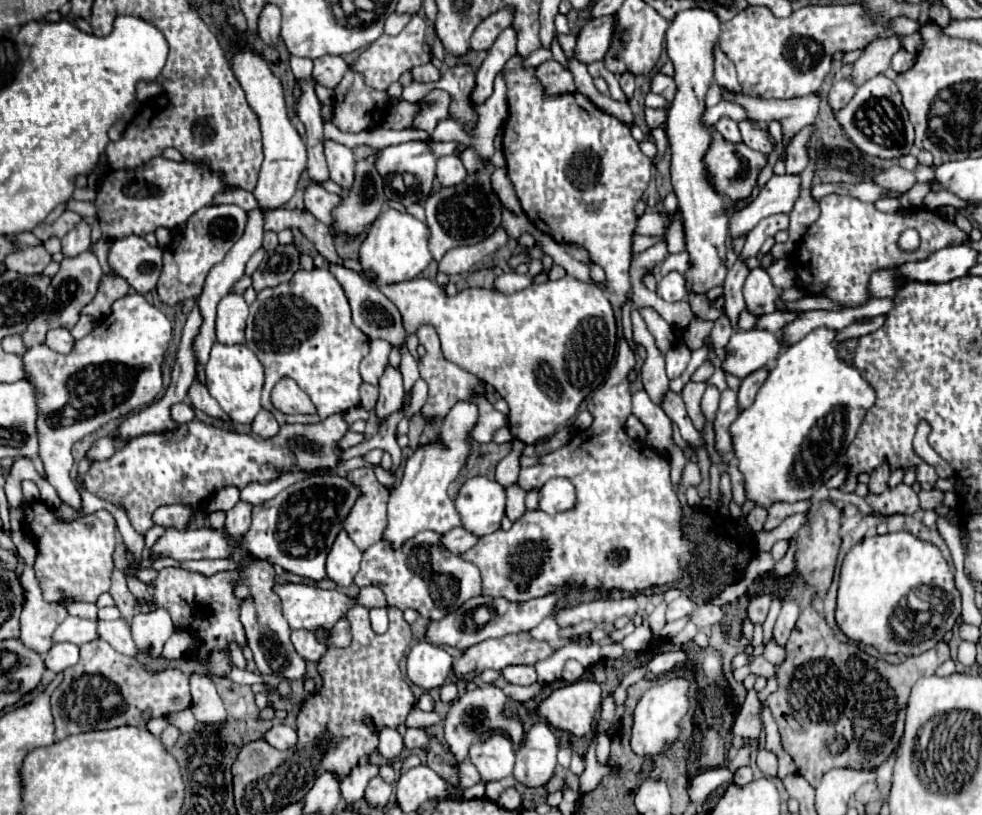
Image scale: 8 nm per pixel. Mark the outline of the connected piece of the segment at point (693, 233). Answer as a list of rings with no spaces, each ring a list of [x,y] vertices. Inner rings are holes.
[[[688,9],[680,11],[666,31],[666,51],[674,63],[674,81],[676,97],[668,109],[666,135],[672,151],[672,185],[678,197],[678,207],[684,219],[686,231],[686,251],[690,253],[692,267],[686,273],[688,289],[706,293],[712,287],[718,287],[726,279],[726,235],[728,235],[728,197],[720,195],[712,187],[712,177],[706,171],[704,155],[712,145],[712,125],[702,121],[706,111],[706,91],[714,79],[714,59],[712,47],[718,43],[720,19],[712,11]]]

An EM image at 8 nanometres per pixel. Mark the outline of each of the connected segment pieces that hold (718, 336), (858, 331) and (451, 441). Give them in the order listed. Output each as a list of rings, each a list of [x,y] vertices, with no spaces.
[[[720,317],[716,323],[714,323],[714,329],[710,333],[710,339],[712,339],[712,345],[714,345],[714,353],[718,355],[720,361],[726,359],[726,345],[728,345],[728,339],[732,335],[732,327],[730,327],[730,321],[726,317]]]
[[[878,315],[876,319],[872,319],[870,323],[854,323],[854,325],[850,325],[850,327],[846,327],[844,331],[840,331],[838,335],[836,335],[836,341],[846,341],[846,339],[858,339],[858,337],[862,337],[862,335],[868,335],[868,333],[872,333],[872,331],[876,331],[876,329],[880,329],[882,325],[884,325],[884,321],[886,321],[886,315]]]
[[[472,401],[456,403],[450,413],[442,419],[442,427],[438,439],[418,447],[406,463],[404,477],[400,485],[390,493],[388,501],[388,527],[384,531],[384,539],[392,543],[392,547],[400,547],[404,541],[414,537],[418,531],[434,529],[438,533],[450,531],[460,523],[460,513],[456,511],[454,501],[448,497],[448,485],[458,477],[460,469],[472,455],[472,431],[478,421],[478,407]]]

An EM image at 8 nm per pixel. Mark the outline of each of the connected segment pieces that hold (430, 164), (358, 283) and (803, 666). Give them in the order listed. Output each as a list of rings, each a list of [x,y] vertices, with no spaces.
[[[408,141],[402,145],[392,145],[376,153],[376,169],[382,177],[394,177],[410,173],[416,177],[422,199],[432,193],[432,181],[436,175],[436,157],[430,153],[428,145],[422,141]]]
[[[330,265],[330,271],[338,279],[338,283],[344,287],[344,293],[346,293],[346,297],[350,301],[350,307],[352,307],[354,325],[358,329],[362,329],[370,339],[380,337],[380,339],[386,339],[388,343],[400,347],[404,343],[404,339],[406,339],[406,333],[404,333],[402,319],[400,319],[400,313],[398,313],[396,305],[386,295],[382,295],[374,285],[370,285],[358,273],[354,273],[352,269],[346,269],[342,265]]]
[[[812,599],[812,603],[802,609],[786,643],[786,661],[778,669],[778,691],[772,693],[764,701],[764,705],[772,711],[772,717],[778,723],[778,731],[782,737],[782,747],[794,759],[798,773],[806,777],[810,785],[818,785],[822,775],[834,767],[868,769],[880,765],[892,753],[904,733],[906,703],[912,685],[922,675],[934,675],[934,671],[946,659],[950,659],[946,641],[936,643],[936,647],[924,651],[918,657],[906,657],[898,665],[876,659],[858,649],[858,645],[854,643],[840,643],[834,637],[826,619],[816,611]]]

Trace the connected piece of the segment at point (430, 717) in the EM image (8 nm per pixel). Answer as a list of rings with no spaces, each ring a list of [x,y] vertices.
[[[416,705],[412,707],[412,711],[408,713],[408,719],[406,719],[406,727],[430,727],[434,723],[440,721],[440,715],[436,711],[430,711],[430,713],[424,713],[420,711]]]

